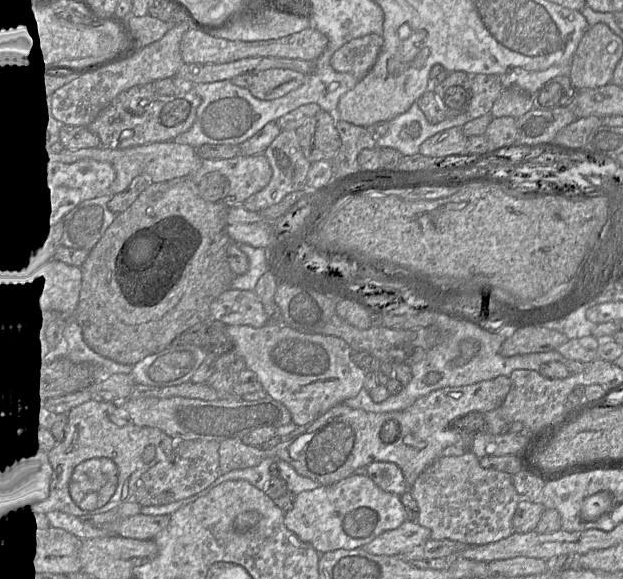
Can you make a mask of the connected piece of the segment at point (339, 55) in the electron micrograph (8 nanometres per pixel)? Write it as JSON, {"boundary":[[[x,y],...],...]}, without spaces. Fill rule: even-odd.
{"boundary":[[[374,33],[352,39],[334,52],[330,64],[337,72],[350,73],[361,80],[374,65],[383,43],[383,36]]]}

